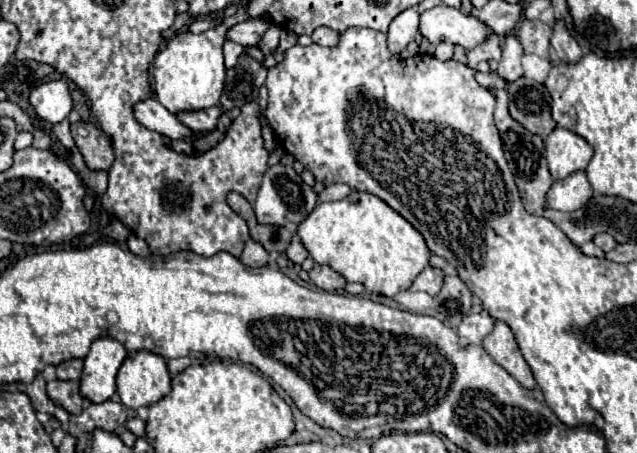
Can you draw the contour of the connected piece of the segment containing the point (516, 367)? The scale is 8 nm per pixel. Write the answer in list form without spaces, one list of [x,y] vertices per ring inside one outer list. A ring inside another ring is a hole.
[[[501,320],[495,322],[493,332],[487,334],[485,340],[483,340],[483,348],[521,386],[525,386],[525,388],[535,388],[537,386],[537,382],[533,378],[533,372],[531,372],[529,364],[525,362],[519,346],[515,342],[515,334],[511,332],[511,328],[505,322],[501,322]]]

